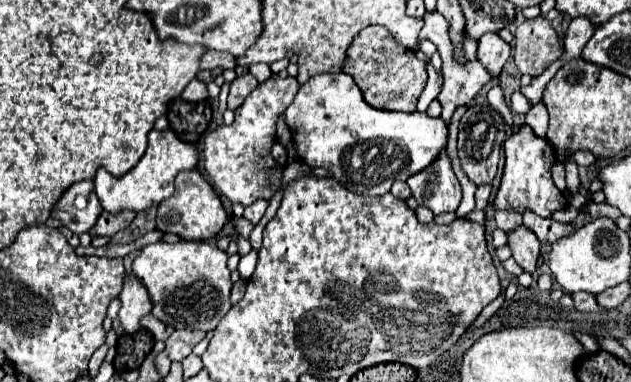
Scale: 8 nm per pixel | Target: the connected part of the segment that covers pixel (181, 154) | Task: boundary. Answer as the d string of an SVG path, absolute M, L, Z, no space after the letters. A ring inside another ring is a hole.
M152 130L148 134L148 150L142 156L142 160L124 176L112 176L108 170L100 168L96 172L94 184L96 184L96 194L104 210L108 212L142 212L152 206L158 206L162 200L170 198L174 194L174 178L180 170L192 170L198 164L198 150L182 142L172 130Z

